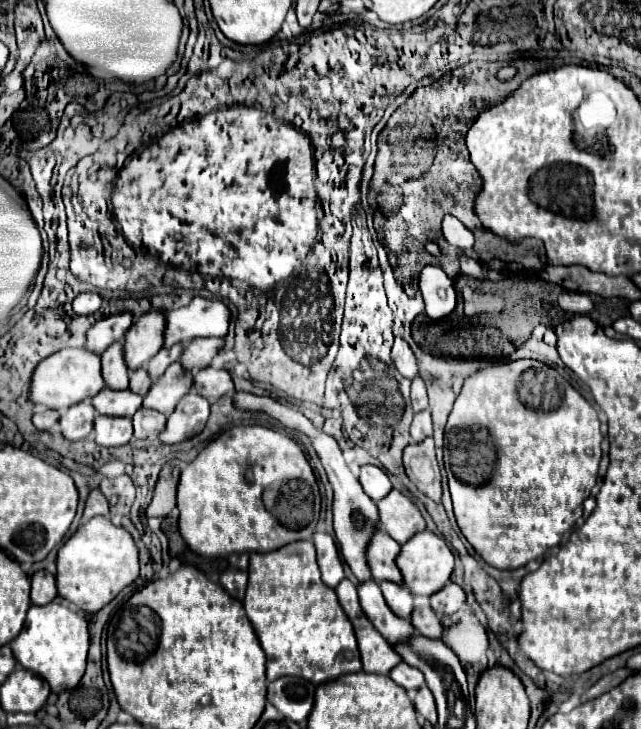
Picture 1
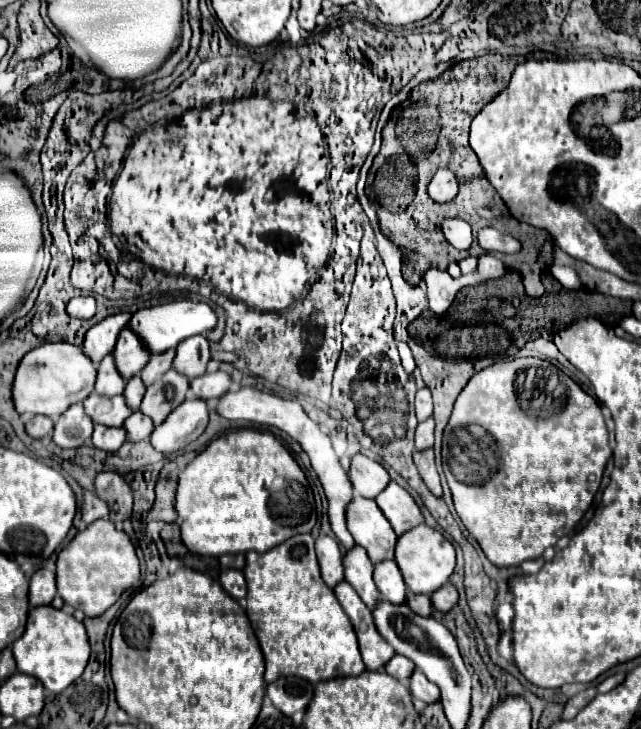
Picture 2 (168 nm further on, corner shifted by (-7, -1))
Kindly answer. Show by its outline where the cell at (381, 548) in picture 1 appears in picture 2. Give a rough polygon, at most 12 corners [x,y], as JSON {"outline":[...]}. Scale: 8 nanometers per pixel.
{"outline":[[352,498],[346,524],[376,560],[394,558],[398,536],[374,500]]}

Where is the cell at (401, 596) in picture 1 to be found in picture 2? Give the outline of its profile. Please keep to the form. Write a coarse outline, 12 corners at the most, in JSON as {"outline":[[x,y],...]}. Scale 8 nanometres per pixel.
{"outline":[[394,560],[374,566],[378,592],[392,604],[404,602],[408,590]]}

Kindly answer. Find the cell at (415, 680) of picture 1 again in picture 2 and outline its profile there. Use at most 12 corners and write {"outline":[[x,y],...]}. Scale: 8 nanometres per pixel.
{"outline":[[394,656],[384,670],[400,682],[408,682],[412,674],[412,660]]}

